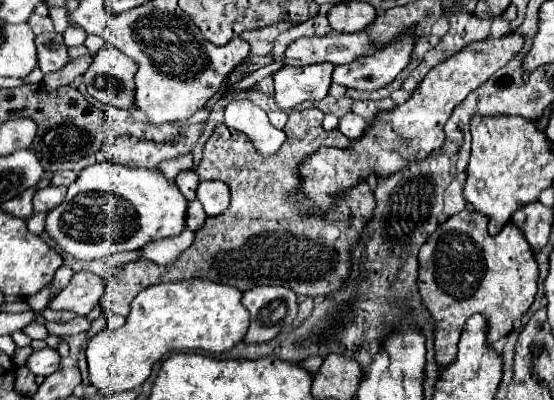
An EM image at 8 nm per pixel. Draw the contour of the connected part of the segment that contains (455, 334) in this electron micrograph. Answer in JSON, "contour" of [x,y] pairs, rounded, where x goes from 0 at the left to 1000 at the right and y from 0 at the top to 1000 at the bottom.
{"contour":[[[838,523],[838,528],[830,528],[830,533],[816,538],[816,543],[809,543],[798,563],[791,563],[791,573],[787,573],[787,578],[773,593],[773,603],[765,608],[765,618],[758,618],[758,688],[755,688],[755,728],[758,728],[758,738],[762,738],[765,763],[773,768],[773,778],[780,783],[780,793],[783,793],[783,803],[787,803],[787,903],[791,903],[791,913],[794,913],[794,918],[805,918],[809,908],[816,908],[816,903],[823,898],[823,883],[827,883],[827,868],[823,868],[823,863],[827,863],[827,843],[830,843],[830,833],[838,828],[841,798],[845,798],[848,788],[856,788],[856,783],[866,783],[866,788],[874,788],[874,793],[881,798],[881,818],[884,818],[881,843],[884,843],[884,858],[892,858],[892,853],[899,853],[903,843],[917,838],[917,833],[928,823],[928,808],[931,808],[935,798],[942,798],[942,788],[957,773],[957,763],[960,763],[960,753],[964,753],[964,738],[968,738],[968,703],[971,703],[971,658],[968,658],[968,648],[964,648],[964,628],[960,628],[960,618],[953,618],[953,603],[949,603],[949,593],[946,593],[946,583],[942,583],[928,558],[910,563],[910,573],[906,573],[895,593],[888,593],[888,588],[881,583],[881,548],[877,548],[877,538],[870,538],[870,533],[863,533],[863,528]]]}

